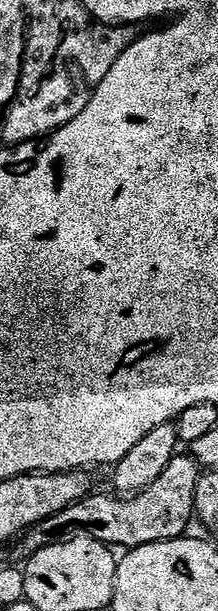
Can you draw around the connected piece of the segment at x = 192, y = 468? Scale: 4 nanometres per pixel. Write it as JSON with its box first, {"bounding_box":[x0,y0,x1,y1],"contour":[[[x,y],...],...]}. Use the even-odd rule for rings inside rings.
{"bounding_box":[18,454,201,557],"contour":[[[177,454],[150,486],[127,498],[121,498],[116,494],[113,494],[114,496],[89,494],[85,500],[79,500],[77,504],[72,504],[66,510],[27,529],[18,540],[21,557],[33,556],[46,546],[63,540],[73,540],[75,536],[89,536],[120,550],[141,548],[163,540],[181,539],[187,533],[184,531],[188,528],[188,519],[193,519],[194,516],[196,487],[201,471],[201,465],[197,464],[191,455]]]}

